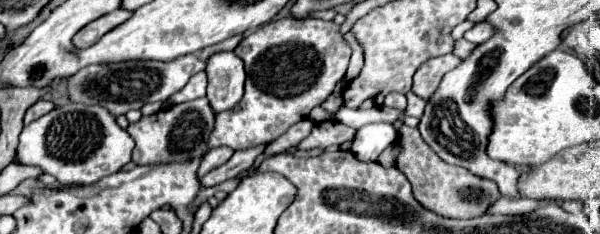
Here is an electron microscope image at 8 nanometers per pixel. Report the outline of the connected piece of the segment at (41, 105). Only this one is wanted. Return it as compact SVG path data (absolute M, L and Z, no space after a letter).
M38 100L36 104L32 104L32 106L28 108L28 112L26 112L26 116L24 116L23 119L24 125L28 125L31 122L34 122L36 118L40 118L40 116L48 114L52 108L54 108L54 104L52 104L52 102L46 102L46 100Z

